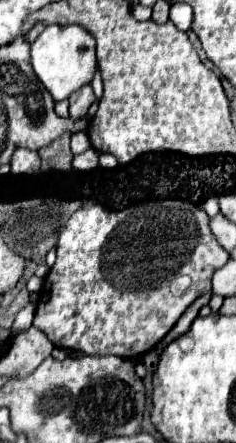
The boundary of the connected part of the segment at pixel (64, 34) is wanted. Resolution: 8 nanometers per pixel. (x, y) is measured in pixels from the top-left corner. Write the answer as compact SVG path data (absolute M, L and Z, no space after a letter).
M50 25L30 45L32 67L38 79L52 93L54 101L68 99L74 91L88 85L96 73L96 41L80 25Z

